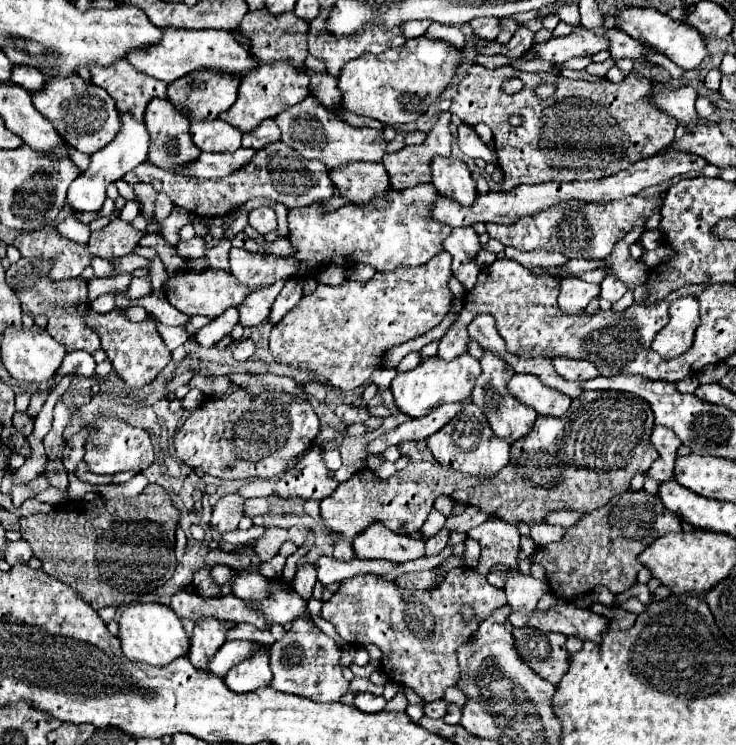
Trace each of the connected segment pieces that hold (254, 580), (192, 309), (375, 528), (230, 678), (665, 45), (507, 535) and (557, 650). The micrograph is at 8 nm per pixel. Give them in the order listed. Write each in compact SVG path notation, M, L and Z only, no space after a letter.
M214 566L214 568L210 570L210 576L214 576L214 582L216 582L216 584L222 586L224 582L230 582L234 596L238 596L238 598L242 598L242 600L250 600L252 604L258 604L258 606L262 608L262 612L264 612L268 624L282 624L282 626L284 626L286 622L292 622L294 618L302 616L302 612L306 612L306 606L304 606L302 598L300 598L294 590L292 590L292 592L284 590L278 580L268 580L268 578L264 578L262 574L252 572L252 570L240 570L236 576L232 576L232 574L234 574L234 572L232 572L232 568L228 568L228 566Z
M206 268L200 274L198 272L180 272L176 276L170 276L164 290L166 290L168 302L174 308L178 308L182 314L186 314L186 316L204 314L208 318L218 318L230 306L238 306L248 296L246 288L242 288L242 284L238 284L238 280L234 280L232 274L222 272L222 270L212 270L212 268Z
M372 524L370 528L366 528L366 532L362 532L362 536L356 536L352 542L354 548L354 556L360 560L388 560L388 562L408 562L408 560L416 560L422 558L422 550L424 550L424 542L422 540L414 540L410 536L398 536L390 530L384 528L384 524Z
M258 646L254 650L254 658L244 660L242 664L236 664L226 674L224 682L232 692L238 692L238 694L254 692L258 688L270 686L272 672L270 672L270 666L268 666L268 650Z
M622 8L616 14L616 28L626 32L628 36L632 36L634 40L640 40L644 46L652 48L658 54L664 54L666 58L670 58L676 66L684 68L684 70L694 70L700 66L700 62L706 56L706 42L702 38L702 34L682 22L674 22L672 18L668 18L666 14L654 10L654 8Z
M488 520L472 528L468 536L482 546L480 566L476 568L476 572L488 574L494 564L502 564L510 570L518 568L520 534L516 526L502 524L502 520Z
M518 628L514 630L514 636L516 648L520 656L526 660L526 664L530 664L530 668L536 668L536 672L544 680L558 684L566 674L570 662L566 638L530 628Z

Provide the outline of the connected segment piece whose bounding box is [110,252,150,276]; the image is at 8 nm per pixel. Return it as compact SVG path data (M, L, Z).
M132 252L126 254L126 256L122 256L122 258L114 258L114 260L110 260L110 262L112 262L112 266L114 266L114 274L112 274L112 276L124 274L124 272L132 274L134 270L150 264L150 260L146 260L146 258L138 256L138 254L132 254Z

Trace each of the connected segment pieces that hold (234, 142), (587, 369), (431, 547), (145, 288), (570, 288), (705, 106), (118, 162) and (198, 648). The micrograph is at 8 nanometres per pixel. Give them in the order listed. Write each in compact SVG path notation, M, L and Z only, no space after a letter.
M222 120L190 124L190 136L202 152L234 152L242 140L242 132Z
M558 358L558 360L552 360L554 362L554 370L564 378L564 380L572 380L572 382L578 382L578 380L590 380L590 378L596 378L598 376L598 370L594 368L594 364L590 364L588 360L566 360L566 358Z
M442 528L434 538L426 540L424 556L436 556L436 554L440 554L446 548L446 542L448 542L448 532Z
M146 276L146 278L134 278L126 294L128 294L130 298L140 298L140 296L150 294L150 292L152 292L152 286L150 286L150 276Z
M564 278L558 296L558 306L564 314L580 314L598 294L600 284L588 284L580 278Z
M704 96L697 97L695 108L698 116L701 119L708 118L712 113L714 113L717 110L716 105Z
M122 114L122 132L118 132L118 136L106 146L102 148L100 152L92 154L92 162L88 166L88 170L76 178L72 182L72 186L68 188L68 198L66 198L66 204L74 210L74 212L100 212L104 200L106 200L106 188L124 178L126 172L130 172L132 168L136 168L138 164L146 162L146 156L148 156L148 144L150 144L150 136L146 132L146 126L144 122L136 122L134 118Z
M200 620L194 626L194 636L192 636L192 646L190 646L188 658L196 670L210 674L208 660L224 644L226 632L228 630L224 628L224 622L220 622L220 620Z

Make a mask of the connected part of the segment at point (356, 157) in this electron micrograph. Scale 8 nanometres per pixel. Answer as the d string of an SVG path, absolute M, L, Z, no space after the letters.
M308 96L294 108L278 114L274 118L278 128L282 130L282 142L294 148L306 160L320 160L328 168L340 168L350 162L382 162L384 154L388 154L388 142L374 128L354 128L348 122L338 120L332 112L322 108L314 96Z

